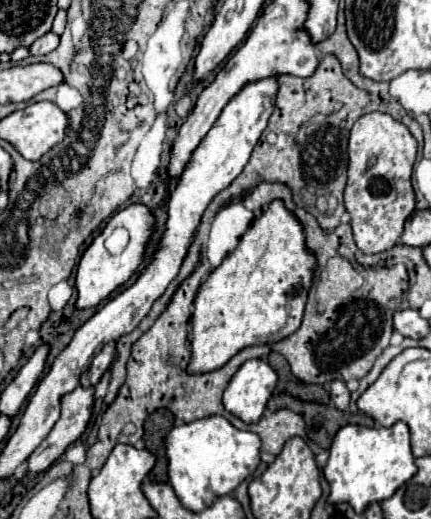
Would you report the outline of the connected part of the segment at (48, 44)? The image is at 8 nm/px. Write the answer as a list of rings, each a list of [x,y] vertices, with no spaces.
[[[46,33],[42,37],[38,37],[32,45],[30,45],[30,55],[46,55],[50,51],[54,51],[60,43],[60,37],[54,33]]]

